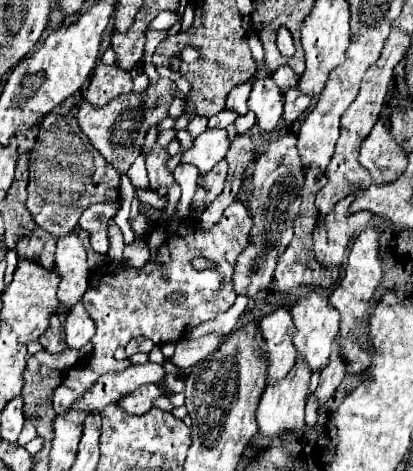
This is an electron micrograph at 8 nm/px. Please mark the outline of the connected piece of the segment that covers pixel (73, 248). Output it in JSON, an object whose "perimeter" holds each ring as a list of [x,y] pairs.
{"perimeter":[[[71,231],[57,241],[55,253],[55,269],[61,275],[59,283],[59,303],[63,307],[73,307],[89,287],[89,265],[87,265],[87,249],[79,239],[79,231]]]}

